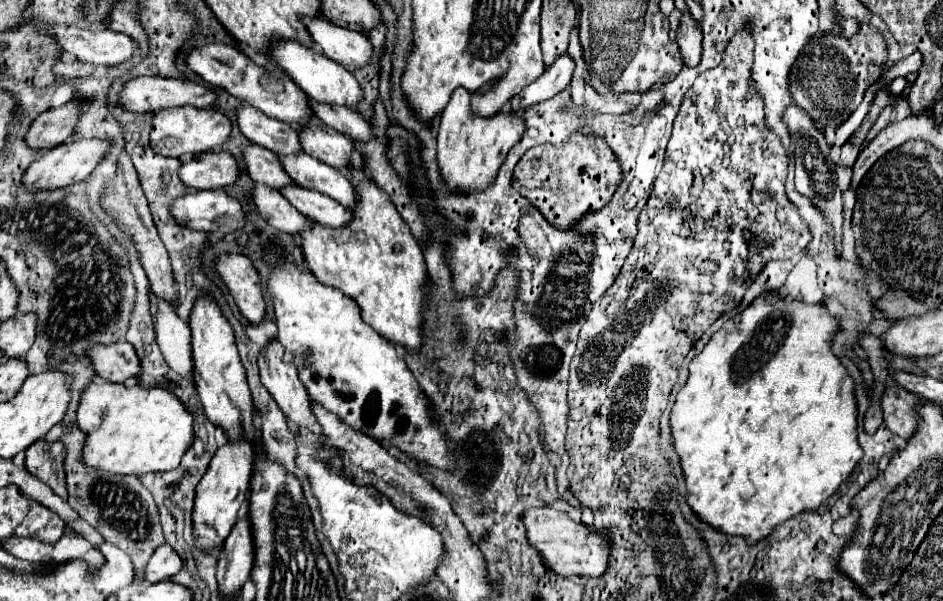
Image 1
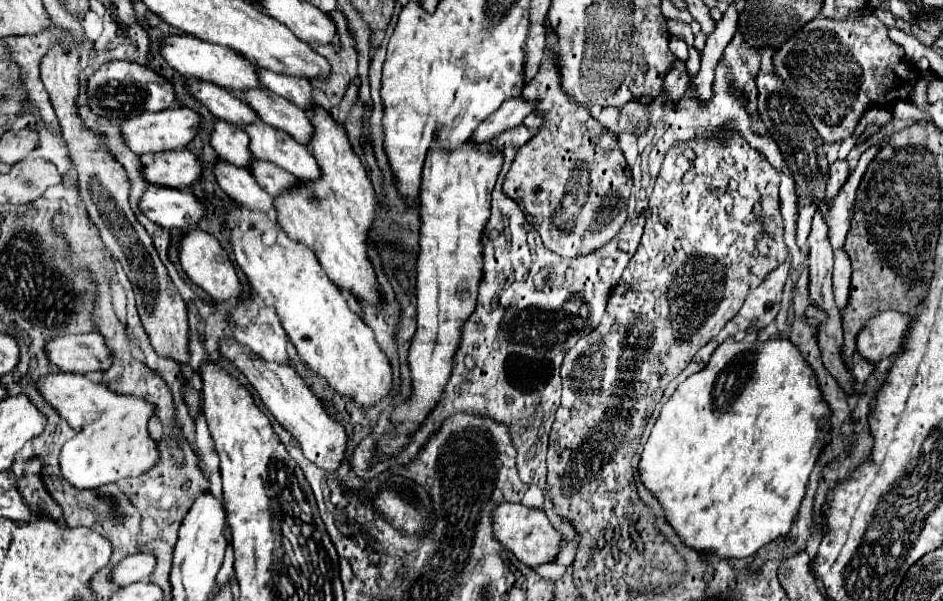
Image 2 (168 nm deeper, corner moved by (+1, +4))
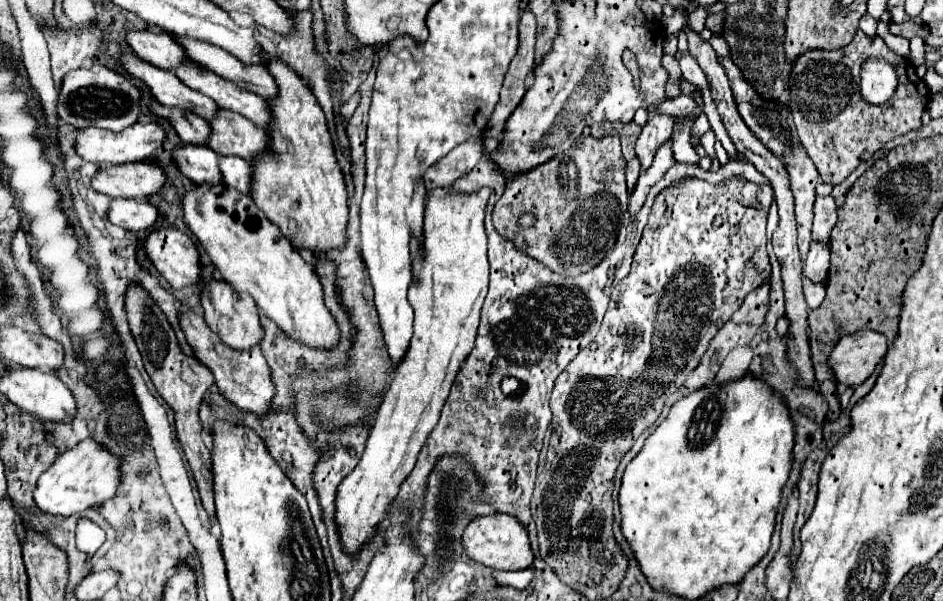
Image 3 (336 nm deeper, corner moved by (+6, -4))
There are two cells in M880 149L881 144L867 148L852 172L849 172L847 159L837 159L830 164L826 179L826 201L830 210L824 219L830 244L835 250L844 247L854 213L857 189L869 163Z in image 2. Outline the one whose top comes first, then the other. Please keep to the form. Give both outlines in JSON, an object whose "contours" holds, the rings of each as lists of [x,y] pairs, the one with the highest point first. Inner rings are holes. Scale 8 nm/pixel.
{"contours":[[[[877,144],[867,148],[861,154],[857,167],[849,173],[845,184],[841,186],[834,199],[829,202],[830,210],[824,219],[829,231],[830,244],[835,250],[844,247],[854,213],[857,189],[869,163],[872,162],[874,156],[877,156],[880,149],[881,144]]],[[[837,159],[830,164],[829,172],[826,179],[826,201],[829,203],[838,194],[841,186],[849,177],[849,164],[847,159]]]]}

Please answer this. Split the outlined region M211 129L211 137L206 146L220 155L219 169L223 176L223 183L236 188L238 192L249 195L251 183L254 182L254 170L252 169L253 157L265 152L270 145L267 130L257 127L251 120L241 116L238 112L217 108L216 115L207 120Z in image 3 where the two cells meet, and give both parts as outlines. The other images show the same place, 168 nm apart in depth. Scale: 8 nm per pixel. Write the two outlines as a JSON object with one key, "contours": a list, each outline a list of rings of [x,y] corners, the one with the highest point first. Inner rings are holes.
{"contours":[[[[217,108],[216,115],[207,122],[211,137],[205,145],[220,156],[239,156],[253,161],[253,157],[265,152],[270,145],[267,130],[238,112]]],[[[220,156],[219,169],[224,184],[249,195],[251,183],[254,182],[254,170],[251,161],[244,160],[239,156]]]]}

